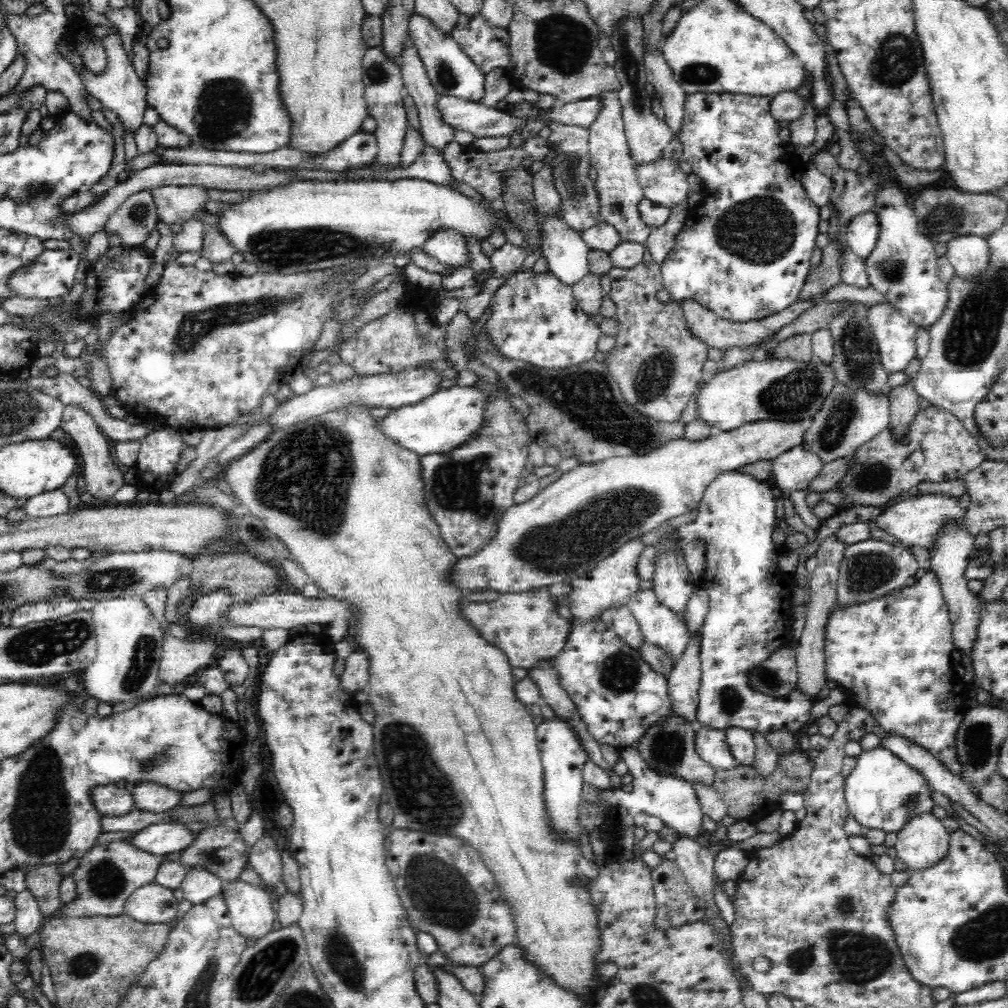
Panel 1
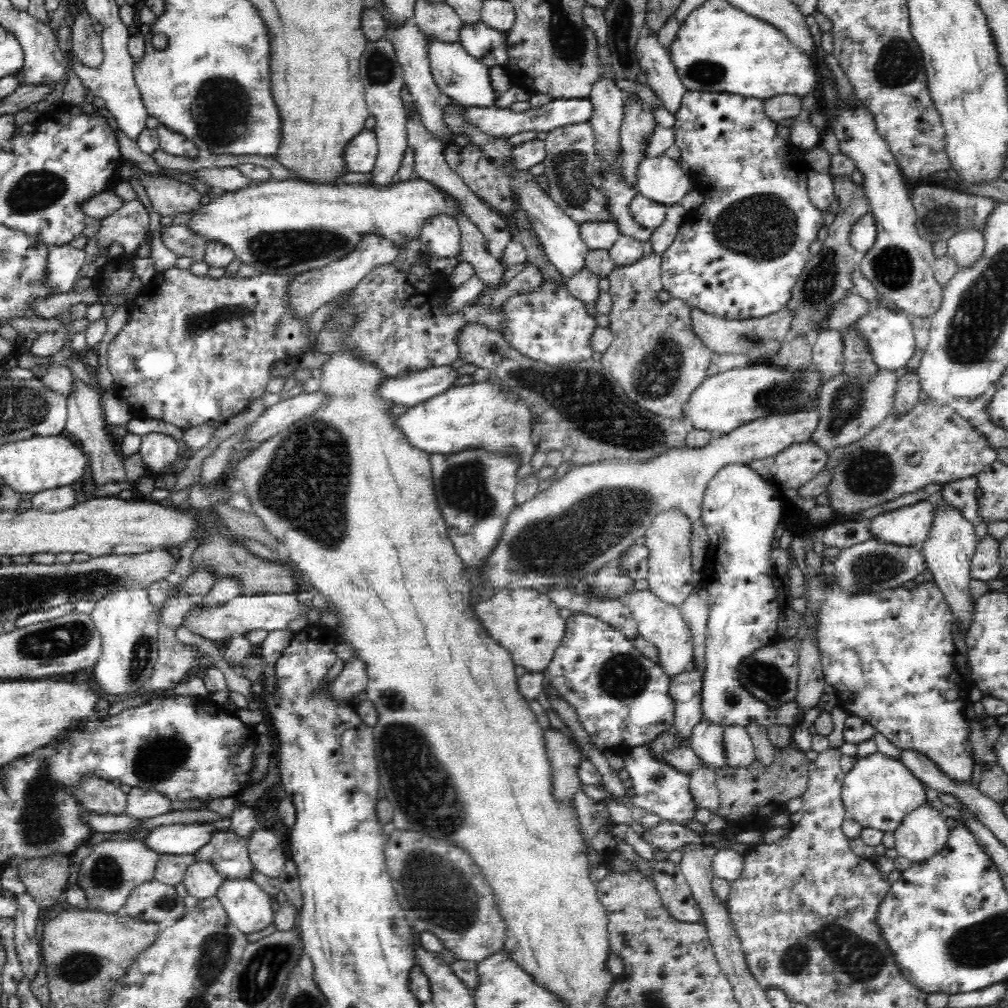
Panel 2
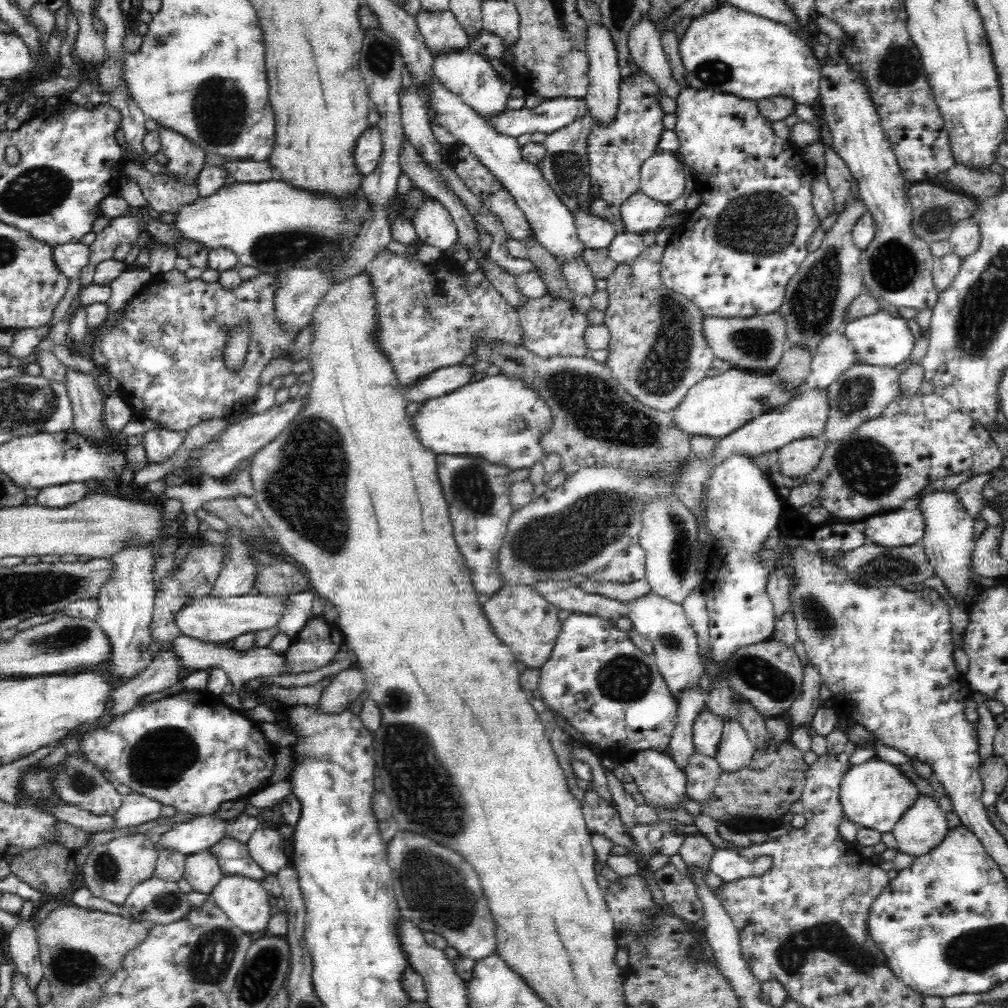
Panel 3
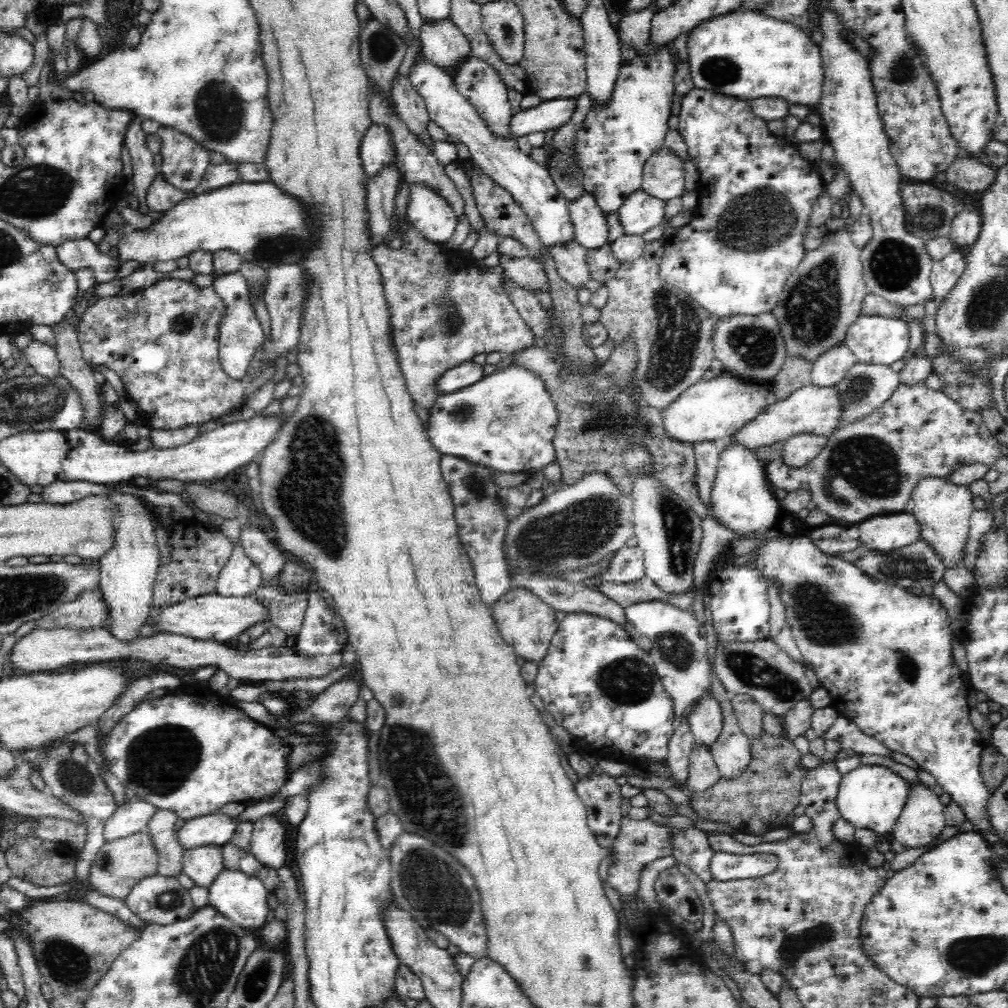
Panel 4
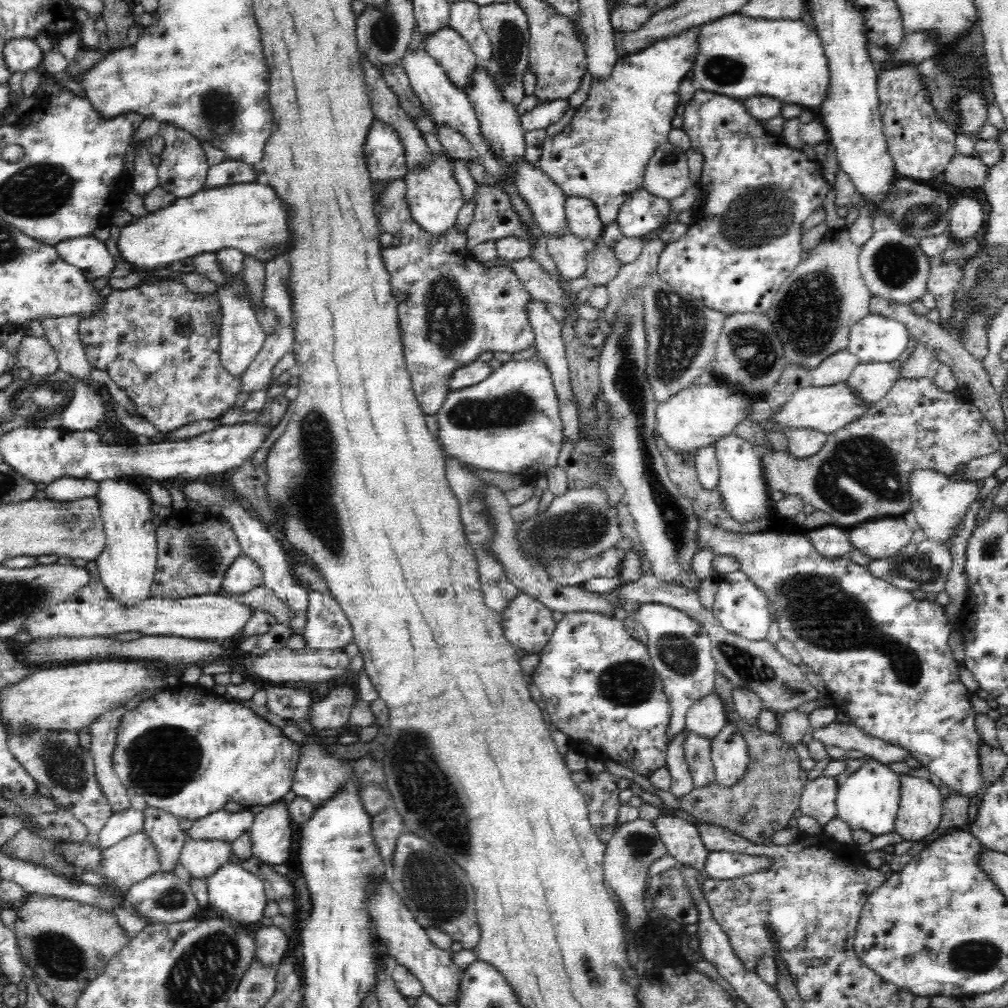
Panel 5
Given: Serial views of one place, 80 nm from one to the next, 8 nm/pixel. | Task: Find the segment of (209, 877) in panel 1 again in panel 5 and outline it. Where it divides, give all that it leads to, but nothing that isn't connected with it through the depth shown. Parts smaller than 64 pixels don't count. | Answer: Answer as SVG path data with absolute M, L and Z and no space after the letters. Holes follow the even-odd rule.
M185 839L179 862L191 874L191 878L205 880L218 867L228 863L231 846L221 840Z

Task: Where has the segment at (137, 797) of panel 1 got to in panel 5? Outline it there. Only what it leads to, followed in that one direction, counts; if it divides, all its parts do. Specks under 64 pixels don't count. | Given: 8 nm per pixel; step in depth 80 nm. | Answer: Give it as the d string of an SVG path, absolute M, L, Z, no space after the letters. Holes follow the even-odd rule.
M130 806L128 809L121 810L120 813L112 812L105 826L100 831L101 848L108 848L116 842L132 834L143 831L146 822L146 809L136 809Z

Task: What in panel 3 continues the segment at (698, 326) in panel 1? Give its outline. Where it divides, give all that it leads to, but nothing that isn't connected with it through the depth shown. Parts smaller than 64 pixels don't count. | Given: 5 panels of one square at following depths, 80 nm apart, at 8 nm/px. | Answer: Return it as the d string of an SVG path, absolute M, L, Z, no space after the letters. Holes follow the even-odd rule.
M779 312L750 318L703 316L702 334L715 358L730 361L736 369L758 373L773 372L787 345L786 321Z

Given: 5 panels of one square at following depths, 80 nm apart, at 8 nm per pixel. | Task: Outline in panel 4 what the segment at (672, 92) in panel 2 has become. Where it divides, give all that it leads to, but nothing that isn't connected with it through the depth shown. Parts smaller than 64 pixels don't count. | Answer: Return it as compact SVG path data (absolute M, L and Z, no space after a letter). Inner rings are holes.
M652 8L642 10L642 12L630 13L622 19L617 30L619 40L626 45L630 45L636 51L635 57L645 58L646 61L649 61L652 57L657 59L659 50L662 48L657 44L653 46L651 40L649 40L651 18L655 13Z

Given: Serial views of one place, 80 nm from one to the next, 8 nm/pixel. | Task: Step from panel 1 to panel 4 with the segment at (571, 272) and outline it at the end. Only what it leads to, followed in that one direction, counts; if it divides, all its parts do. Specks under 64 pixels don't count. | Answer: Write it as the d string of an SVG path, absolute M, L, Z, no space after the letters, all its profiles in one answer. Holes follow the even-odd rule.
M428 59L421 63L414 63L409 75L411 85L425 100L427 111L431 120L441 126L449 135L464 142L468 146L472 161L496 184L506 189L518 207L528 216L540 243L547 249L554 246L568 246L576 242L574 225L569 214L569 203L562 197L546 167L540 166L530 155L518 148L516 138L497 136L487 128L486 123L478 111L468 102L464 95L454 87L450 74L444 72L439 66L432 64Z

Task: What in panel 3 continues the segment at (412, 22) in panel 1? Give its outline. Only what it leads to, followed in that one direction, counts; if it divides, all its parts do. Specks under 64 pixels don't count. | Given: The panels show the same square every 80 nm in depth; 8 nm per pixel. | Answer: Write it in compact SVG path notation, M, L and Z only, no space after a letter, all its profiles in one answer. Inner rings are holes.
M468 47L450 50L433 57L432 76L442 83L442 87L460 97L483 118L496 117L498 113L506 109L509 100L506 97L507 92L504 89L503 81L498 79L499 75L485 58Z

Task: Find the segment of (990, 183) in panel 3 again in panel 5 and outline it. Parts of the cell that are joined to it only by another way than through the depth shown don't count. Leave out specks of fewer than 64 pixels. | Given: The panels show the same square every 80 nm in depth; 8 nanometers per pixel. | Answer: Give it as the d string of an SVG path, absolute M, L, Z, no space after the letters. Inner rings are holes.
M956 153L943 173L945 182L948 184L964 190L975 191L982 188L988 171L989 167L978 156Z

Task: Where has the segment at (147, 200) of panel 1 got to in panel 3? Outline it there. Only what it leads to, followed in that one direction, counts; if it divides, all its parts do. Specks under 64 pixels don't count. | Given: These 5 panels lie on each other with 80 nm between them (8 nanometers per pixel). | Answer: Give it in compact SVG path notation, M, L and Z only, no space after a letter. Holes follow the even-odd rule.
M129 207L129 212L126 215L112 218L109 224L106 225L106 228L97 234L95 240L89 245L89 264L82 268L81 274L79 275L82 283L82 289L93 283L97 266L100 265L100 262L112 259L113 252L116 248L118 248L118 246L121 246L123 243L133 244L137 241L144 228L144 221L146 217L147 214L144 211L144 208Z

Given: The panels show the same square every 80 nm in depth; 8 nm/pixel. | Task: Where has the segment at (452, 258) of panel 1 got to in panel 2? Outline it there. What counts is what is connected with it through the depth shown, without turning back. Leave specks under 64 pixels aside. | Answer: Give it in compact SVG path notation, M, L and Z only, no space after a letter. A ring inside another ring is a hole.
M438 215L422 227L421 243L430 257L458 260L462 254L461 238L462 232L457 222L446 215Z

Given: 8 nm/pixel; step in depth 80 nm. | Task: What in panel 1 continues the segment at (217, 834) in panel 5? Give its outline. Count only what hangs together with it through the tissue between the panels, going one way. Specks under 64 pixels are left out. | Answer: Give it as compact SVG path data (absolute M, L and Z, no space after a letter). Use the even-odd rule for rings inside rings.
M158 823L120 841L133 843L138 850L149 851L150 854L164 855L176 850L181 852L195 840L196 836L187 827L174 823Z

